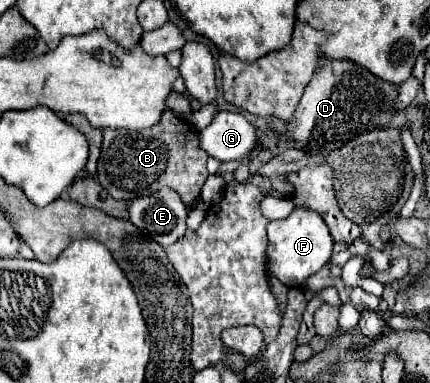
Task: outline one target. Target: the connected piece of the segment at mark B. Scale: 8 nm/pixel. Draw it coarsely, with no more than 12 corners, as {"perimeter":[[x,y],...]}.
{"perimeter":[[171,110],[145,130],[103,128],[97,180],[117,200],[163,186],[193,206],[199,134]]}

